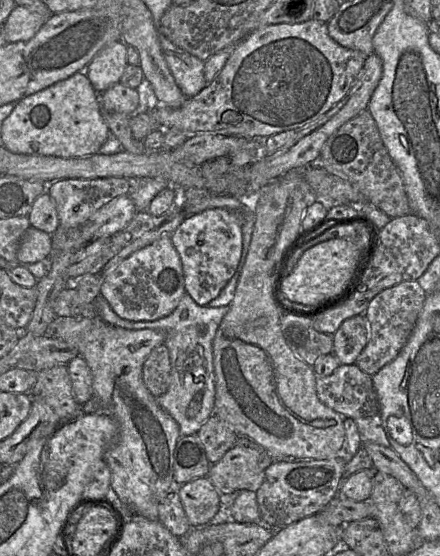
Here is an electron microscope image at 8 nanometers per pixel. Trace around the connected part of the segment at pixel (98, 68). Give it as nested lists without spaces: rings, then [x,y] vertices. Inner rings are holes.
[[[123,41],[114,42],[100,50],[84,68],[98,94],[120,82],[128,64],[126,47]]]

